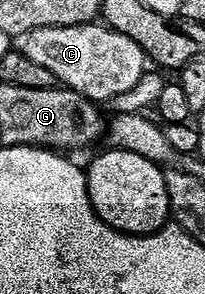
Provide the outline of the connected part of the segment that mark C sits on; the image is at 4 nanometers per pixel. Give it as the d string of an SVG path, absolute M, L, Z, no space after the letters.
M98 23L72 29L36 29L25 36L24 43L27 57L50 70L63 88L80 93L99 105L136 90L148 68L146 55L136 41Z

